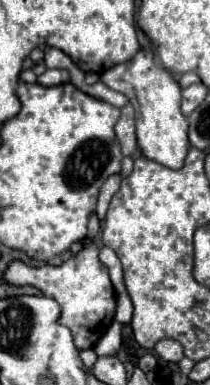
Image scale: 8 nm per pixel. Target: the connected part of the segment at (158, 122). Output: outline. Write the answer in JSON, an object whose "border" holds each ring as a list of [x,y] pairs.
{"border":[[[138,51],[128,63],[114,65],[100,73],[100,81],[114,91],[124,93],[136,109],[136,137],[142,155],[168,169],[180,169],[188,155],[188,121],[180,111],[180,85],[172,75],[154,63],[150,51]]]}

